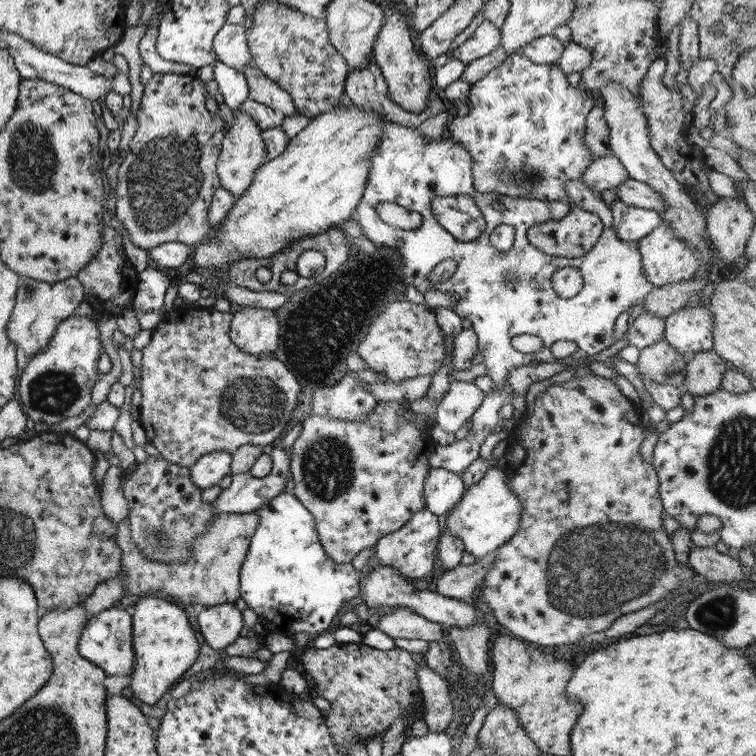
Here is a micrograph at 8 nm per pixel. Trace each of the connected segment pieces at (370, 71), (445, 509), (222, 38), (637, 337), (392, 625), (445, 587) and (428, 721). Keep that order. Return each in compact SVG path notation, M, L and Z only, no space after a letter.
M373 56L368 58L368 63L364 67L348 71L343 90L351 104L378 110L383 122L393 122L401 126L416 127L429 116L443 112L445 108L439 96L429 100L427 107L417 114L396 105L387 96L386 82Z
M431 468L423 482L424 506L442 518L459 502L464 489L460 474Z
M223 23L221 28L216 32L213 37L212 49L217 55L217 59L223 64L234 68L242 74L242 70L247 66L251 65L251 55L246 45L246 30L244 26L239 24Z
M636 313L627 326L629 345L639 350L663 339L664 319L651 313Z
M395 609L391 613L383 613L372 620L372 627L382 631L389 638L417 638L425 642L441 640L439 624L425 620L409 609Z
M493 554L474 560L470 565L457 565L445 571L437 580L434 580L435 591L440 595L464 600L471 596L475 586L480 586L488 567L492 565Z
M420 660L416 671L420 698L423 701L423 719L428 732L440 733L451 722L453 715L450 690L447 681L424 666Z

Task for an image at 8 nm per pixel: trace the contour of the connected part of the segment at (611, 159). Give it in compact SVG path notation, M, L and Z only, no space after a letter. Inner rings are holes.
M611 149L597 160L591 161L580 178L593 192L601 194L628 179L628 172Z

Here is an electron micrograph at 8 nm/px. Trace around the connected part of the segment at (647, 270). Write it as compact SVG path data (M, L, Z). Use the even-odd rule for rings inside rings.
M660 223L653 231L643 236L636 243L641 268L643 268L643 276L653 287L687 280L695 276L697 267L699 267L699 252L691 250L692 248L685 241L675 238L675 234L671 234L669 226Z

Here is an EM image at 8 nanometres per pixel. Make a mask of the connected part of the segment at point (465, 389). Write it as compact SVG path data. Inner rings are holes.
M449 380L449 387L436 406L437 417L433 424L445 432L454 432L477 410L484 399L482 392L473 382Z

